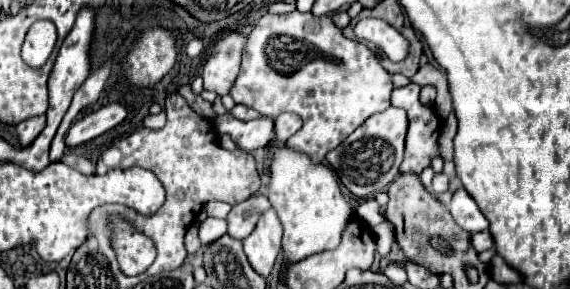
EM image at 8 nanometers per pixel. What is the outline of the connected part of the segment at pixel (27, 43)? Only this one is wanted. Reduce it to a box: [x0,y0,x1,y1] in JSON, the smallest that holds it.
[23,21,57,67]

